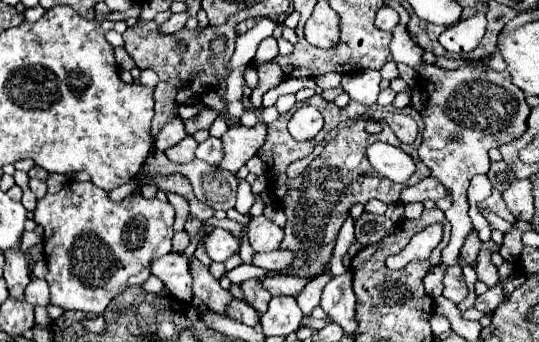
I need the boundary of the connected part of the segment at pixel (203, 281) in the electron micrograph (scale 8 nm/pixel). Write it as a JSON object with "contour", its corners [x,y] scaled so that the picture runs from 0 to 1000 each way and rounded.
{"contour":[[[365,751],[351,757],[351,792],[358,804],[358,857],[362,857],[362,868],[369,868],[391,909],[414,921],[417,904],[421,904],[425,874],[432,874],[429,857],[410,845],[406,822],[388,798],[388,787]]]}

